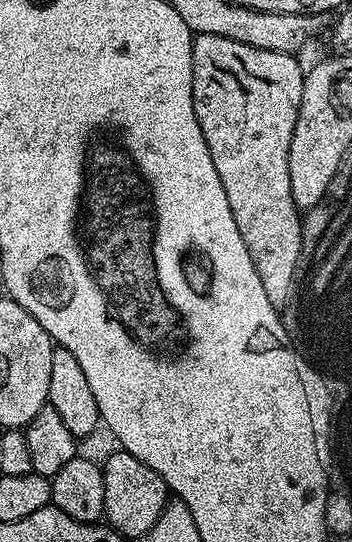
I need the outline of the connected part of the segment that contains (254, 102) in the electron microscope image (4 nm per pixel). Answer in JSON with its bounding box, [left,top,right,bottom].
[193,34,306,304]

